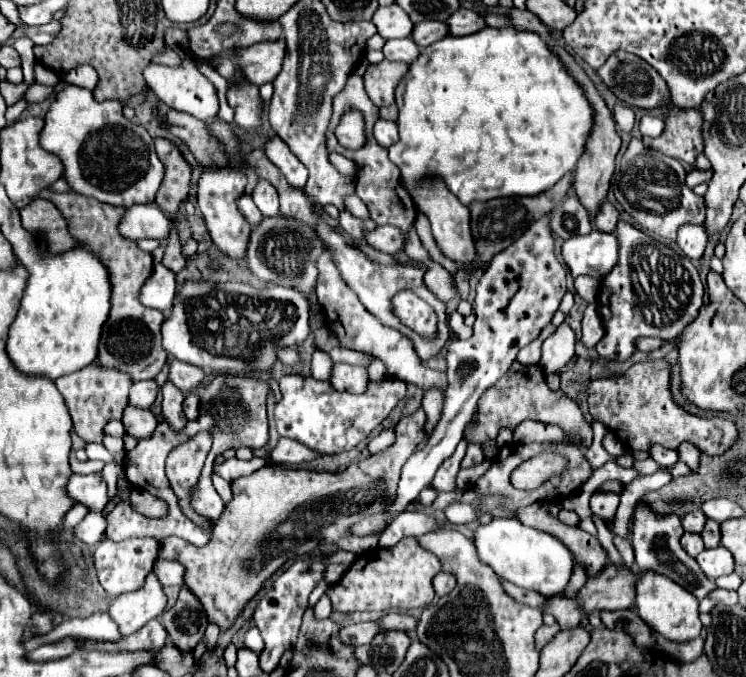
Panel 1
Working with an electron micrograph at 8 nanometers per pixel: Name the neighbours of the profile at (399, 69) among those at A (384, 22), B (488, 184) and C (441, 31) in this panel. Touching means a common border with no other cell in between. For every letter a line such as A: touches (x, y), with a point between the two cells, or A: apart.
A: apart
B: touches (400, 83)
C: apart

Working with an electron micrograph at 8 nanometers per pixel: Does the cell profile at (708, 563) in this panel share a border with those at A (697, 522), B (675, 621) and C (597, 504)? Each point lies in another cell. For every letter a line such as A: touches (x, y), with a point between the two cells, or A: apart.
A: apart
B: apart
C: apart

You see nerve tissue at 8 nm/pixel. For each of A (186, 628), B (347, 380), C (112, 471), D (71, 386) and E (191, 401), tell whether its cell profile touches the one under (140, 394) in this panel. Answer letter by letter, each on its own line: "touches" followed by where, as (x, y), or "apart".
A: apart
B: apart
C: apart
D: touches (128, 393)
E: apart

